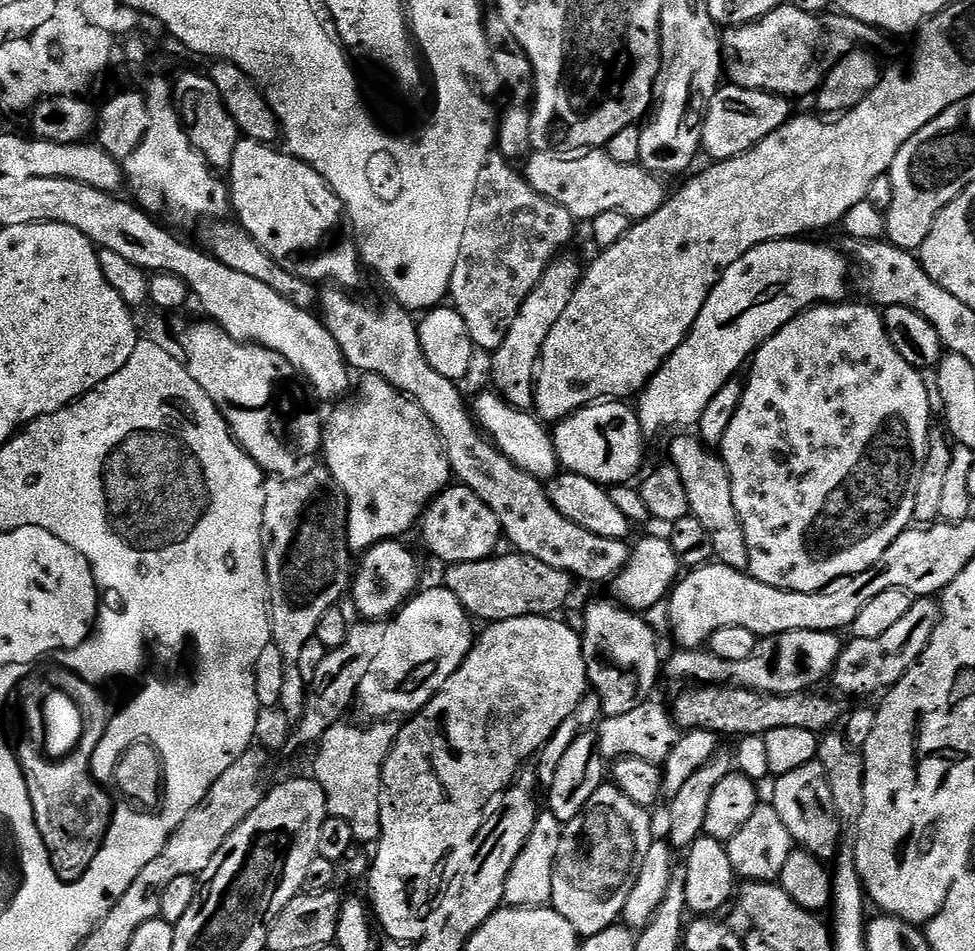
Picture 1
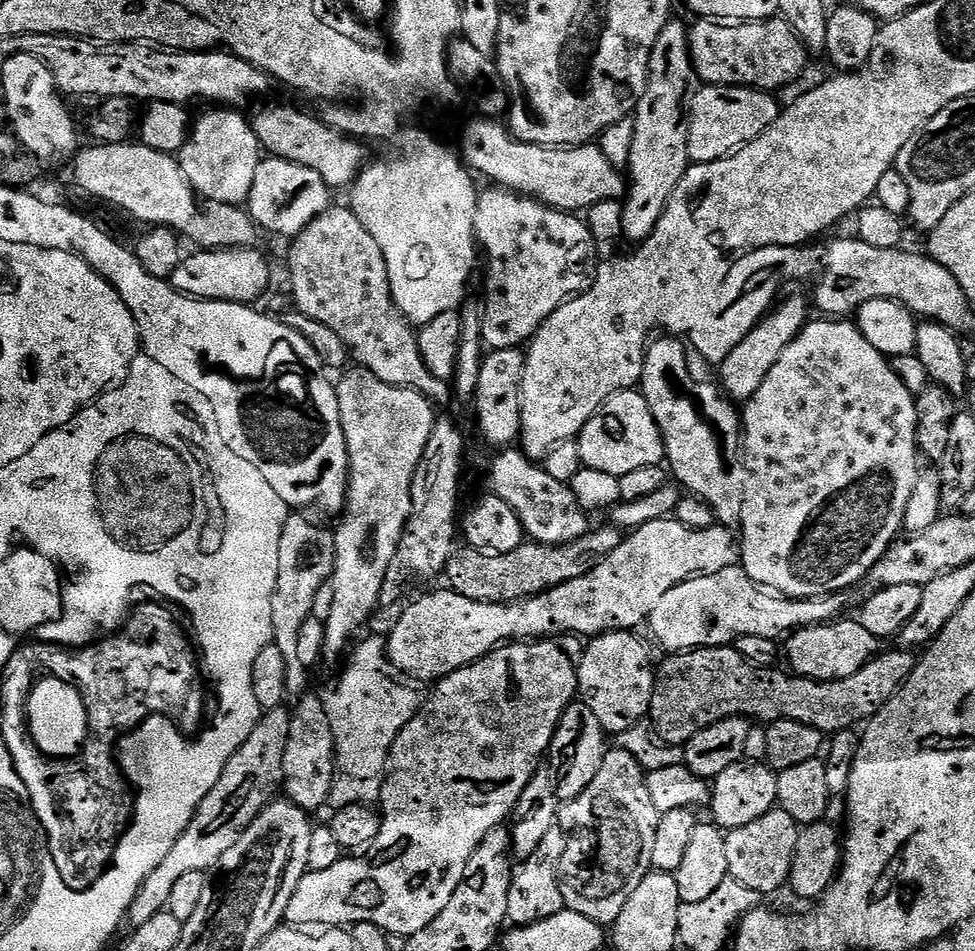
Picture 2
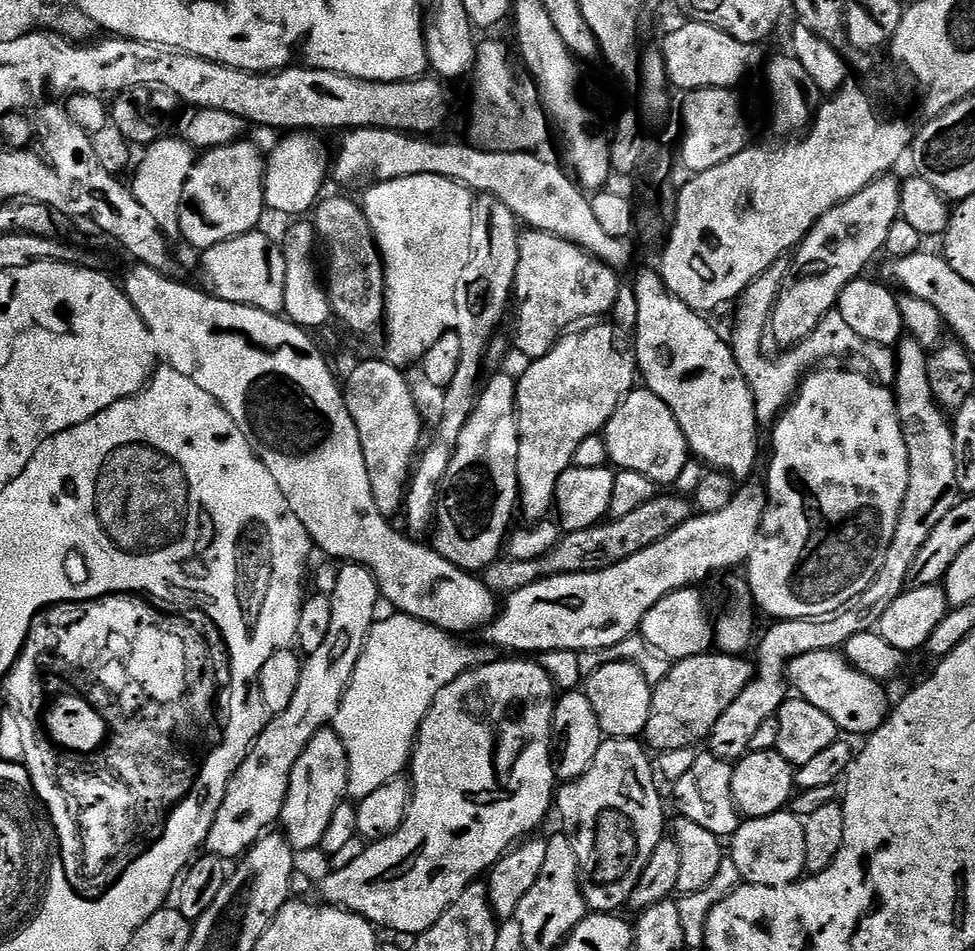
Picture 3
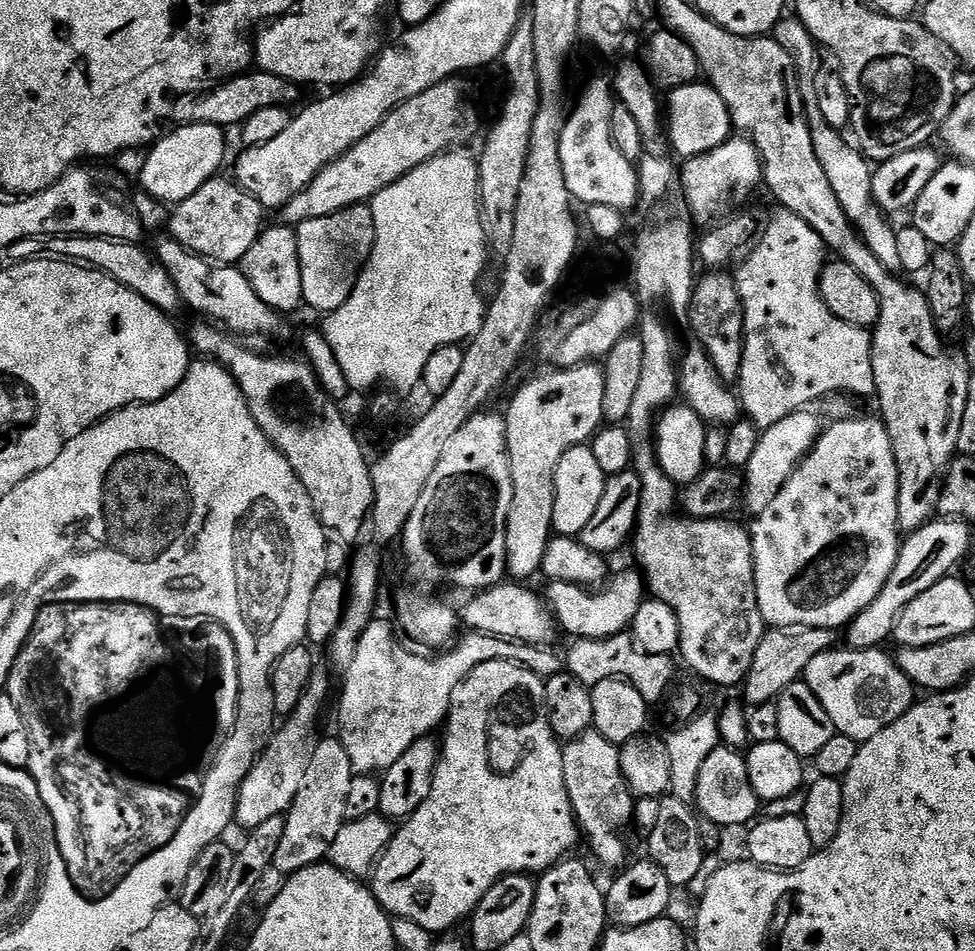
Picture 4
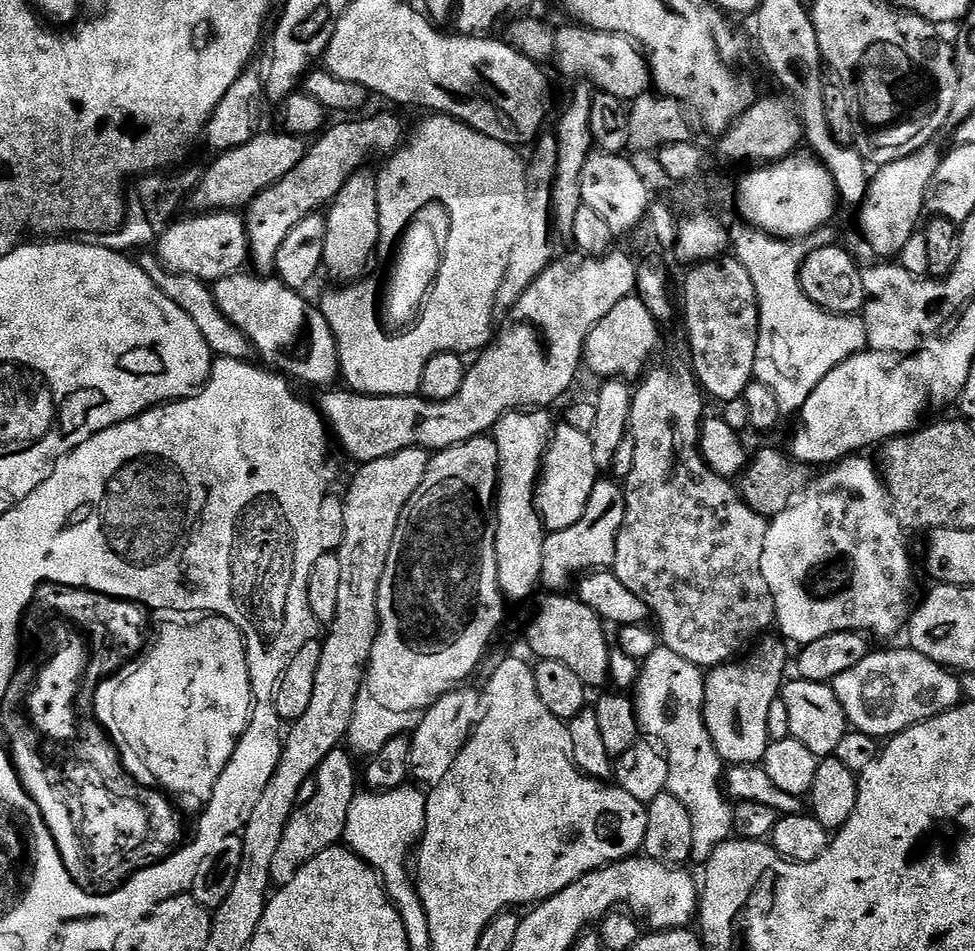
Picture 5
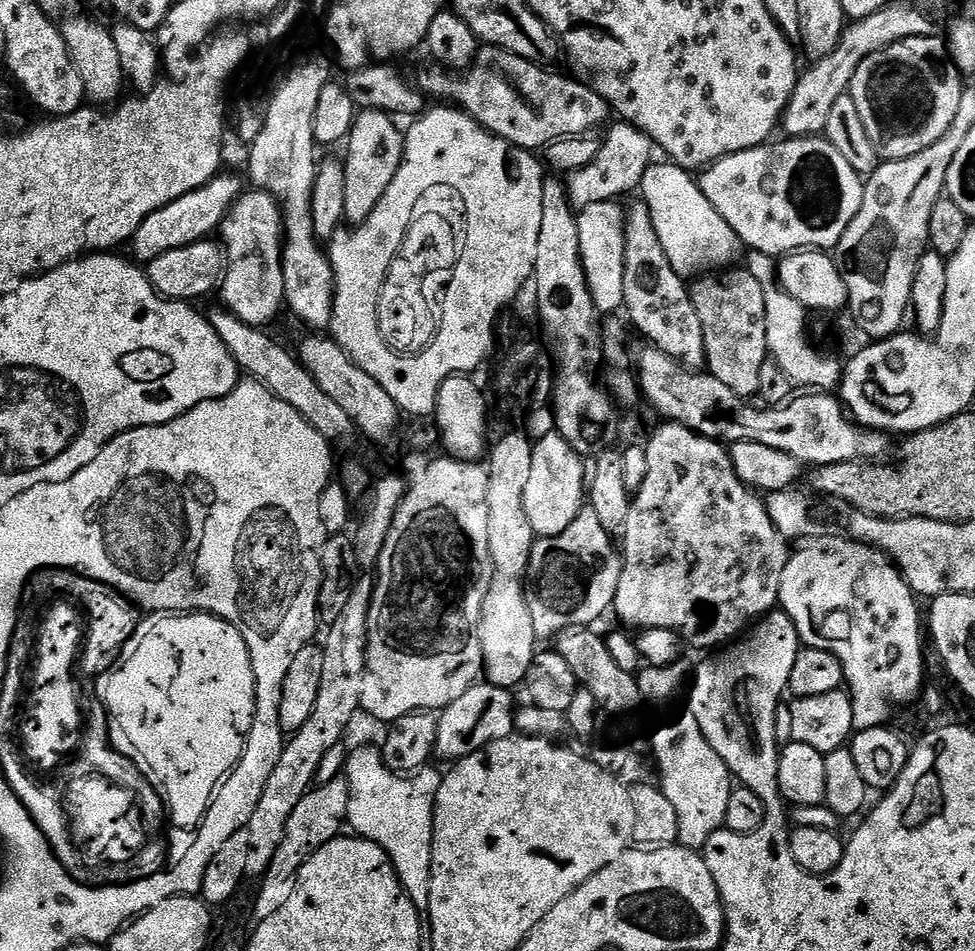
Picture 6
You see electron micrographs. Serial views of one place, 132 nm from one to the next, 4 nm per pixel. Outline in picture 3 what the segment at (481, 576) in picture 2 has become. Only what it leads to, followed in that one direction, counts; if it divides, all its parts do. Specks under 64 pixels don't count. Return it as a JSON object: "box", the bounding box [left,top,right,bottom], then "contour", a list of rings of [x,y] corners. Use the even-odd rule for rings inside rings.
{"box":[483,494,693,594],"contour":[[[657,494],[650,502],[642,502],[638,510],[630,510],[630,514],[622,514],[622,518],[617,520],[608,518],[592,528],[561,535],[551,550],[543,552],[536,560],[507,558],[495,560],[489,568],[484,569],[483,582],[493,594],[507,594],[522,590],[522,586],[530,586],[535,580],[543,580],[546,576],[597,572],[606,570],[618,562],[626,562],[626,558],[638,554],[638,550],[646,550],[646,546],[654,546],[654,542],[666,538],[666,534],[678,530],[682,522],[692,519],[693,501],[684,494],[671,495]]]}

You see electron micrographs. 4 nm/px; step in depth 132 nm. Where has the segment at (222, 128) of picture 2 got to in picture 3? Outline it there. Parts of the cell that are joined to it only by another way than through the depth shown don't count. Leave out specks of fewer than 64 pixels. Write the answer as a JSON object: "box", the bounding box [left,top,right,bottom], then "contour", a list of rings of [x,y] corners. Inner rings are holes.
{"box":[179,140,264,252],"contour":[[[239,140],[224,147],[207,149],[196,161],[193,170],[190,172],[184,186],[181,210],[179,211],[181,237],[203,252],[208,248],[228,241],[230,237],[238,237],[243,233],[255,231],[264,212],[263,188],[263,157],[260,156],[257,148]]]}

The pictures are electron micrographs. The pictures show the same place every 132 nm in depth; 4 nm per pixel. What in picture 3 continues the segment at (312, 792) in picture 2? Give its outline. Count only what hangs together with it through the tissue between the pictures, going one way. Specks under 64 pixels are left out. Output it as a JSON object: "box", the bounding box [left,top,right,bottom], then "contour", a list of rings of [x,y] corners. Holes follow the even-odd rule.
{"box":[279,727,348,853],"contour":[[[331,727],[324,728],[302,750],[302,758],[294,762],[294,770],[290,774],[290,786],[286,794],[286,802],[280,811],[279,823],[284,824],[282,835],[288,839],[293,853],[308,852],[319,849],[322,838],[330,826],[330,818],[334,818],[334,810],[345,803],[348,790],[348,755],[346,746],[342,746],[342,738]]]}

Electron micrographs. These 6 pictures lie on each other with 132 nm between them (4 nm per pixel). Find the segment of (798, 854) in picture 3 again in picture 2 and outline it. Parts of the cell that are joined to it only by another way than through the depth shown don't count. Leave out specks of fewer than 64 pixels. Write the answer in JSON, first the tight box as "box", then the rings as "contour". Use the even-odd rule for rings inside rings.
{"box":[726,808,800,896],"contour":[[[781,808],[768,811],[750,825],[731,829],[727,834],[726,860],[729,875],[742,884],[768,896],[788,884],[793,856],[797,850],[800,826]]]}

